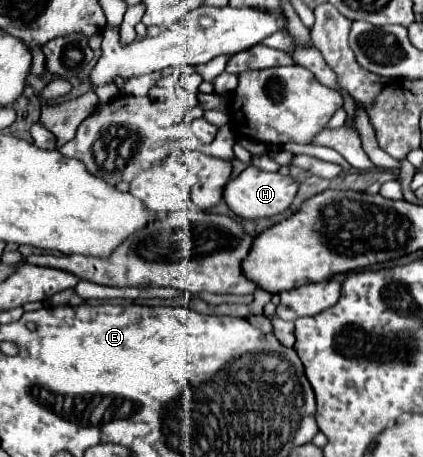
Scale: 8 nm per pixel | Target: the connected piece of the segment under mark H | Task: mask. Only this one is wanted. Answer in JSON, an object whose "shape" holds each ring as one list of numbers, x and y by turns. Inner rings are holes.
{"shape":[[253,165,243,169,235,179,225,185,223,199,227,207,241,219,263,219,273,217,289,209,293,197,297,193,297,183,291,177,283,177,279,173,265,173]]}

